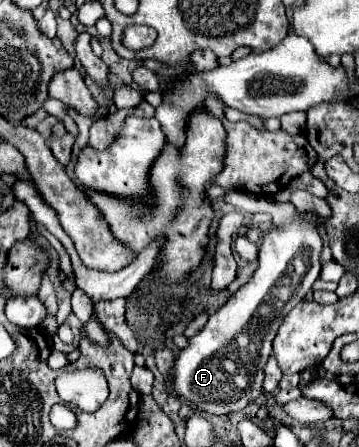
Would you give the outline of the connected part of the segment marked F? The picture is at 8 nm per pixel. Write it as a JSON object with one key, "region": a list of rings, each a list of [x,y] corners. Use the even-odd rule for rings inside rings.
{"region":[[[293,217],[283,227],[273,227],[269,233],[265,233],[261,247],[259,247],[259,267],[257,267],[257,271],[253,273],[253,277],[243,287],[239,287],[229,297],[229,301],[223,307],[219,307],[215,313],[209,315],[207,325],[195,337],[189,339],[185,349],[181,349],[179,357],[173,361],[171,377],[165,385],[165,391],[171,397],[187,399],[199,411],[213,413],[213,415],[229,415],[229,413],[243,411],[255,399],[263,397],[263,379],[265,379],[263,367],[265,367],[265,363],[271,355],[271,343],[277,335],[277,329],[279,329],[283,317],[299,301],[303,301],[303,297],[311,291],[313,283],[319,279],[321,249],[317,249],[317,247],[323,247],[323,239],[319,235],[319,223],[317,221]],[[295,255],[297,255],[297,261],[309,263],[309,269],[305,271],[305,275],[295,273],[295,267],[293,267]]]}

